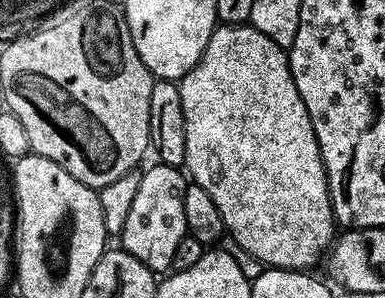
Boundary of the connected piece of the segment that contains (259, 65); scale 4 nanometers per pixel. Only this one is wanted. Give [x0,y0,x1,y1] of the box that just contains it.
[178,23,336,272]

